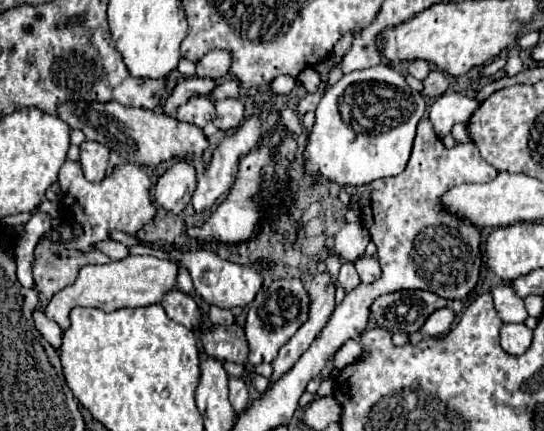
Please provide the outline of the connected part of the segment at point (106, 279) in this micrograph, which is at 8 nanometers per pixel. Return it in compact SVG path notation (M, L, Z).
M128 255L126 259L122 261L110 261L106 265L84 265L78 273L78 279L74 285L58 291L50 303L46 305L44 309L44 315L48 319L52 319L54 323L60 325L62 331L66 331L70 327L70 311L80 305L80 307L98 307L98 309L106 309L106 311L118 311L118 309L124 309L124 307L144 307L144 305L154 305L162 299L162 295L168 291L168 289L174 289L174 283L176 283L176 273L178 273L178 267L176 263L172 261L164 261L164 259L156 259L156 257L150 257L150 255Z

